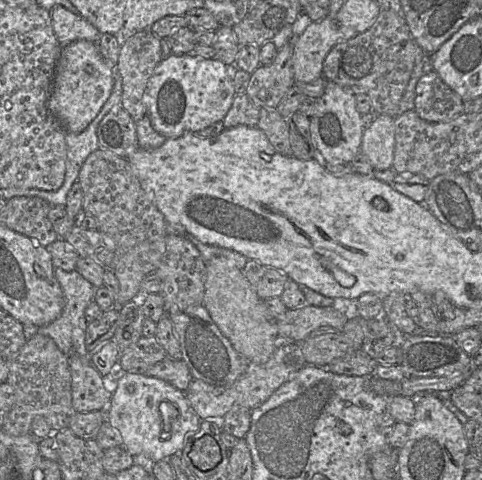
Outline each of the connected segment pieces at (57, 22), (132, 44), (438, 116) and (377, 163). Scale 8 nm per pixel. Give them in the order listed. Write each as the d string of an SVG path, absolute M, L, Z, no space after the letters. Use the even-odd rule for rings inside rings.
M56 5L50 13L53 31L61 46L77 40L87 40L98 44L101 33L78 12Z
M144 29L130 36L119 52L115 66L121 78L122 93L120 106L136 121L147 113L145 90L148 80L156 66L163 59L160 39L149 29Z
M435 71L418 80L414 104L414 111L428 122L447 122L464 113L462 98Z
M377 115L369 128L364 130L361 152L368 157L375 170L392 167L395 151L395 118Z

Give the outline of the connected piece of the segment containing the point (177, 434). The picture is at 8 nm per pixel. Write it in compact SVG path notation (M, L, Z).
M128 372L118 380L106 419L121 433L123 446L129 453L152 462L169 459L181 452L185 441L199 431L203 421L192 408L185 392L165 380Z

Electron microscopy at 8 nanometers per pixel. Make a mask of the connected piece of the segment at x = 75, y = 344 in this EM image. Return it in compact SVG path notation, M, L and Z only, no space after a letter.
M56 268L55 274L64 294L62 314L58 319L43 327L23 324L25 337L29 340L36 334L46 335L52 338L58 348L66 355L78 354L90 358L90 354L86 348L88 322L86 321L85 311L88 305L92 301L95 301L96 288L76 270L66 272L63 269Z

